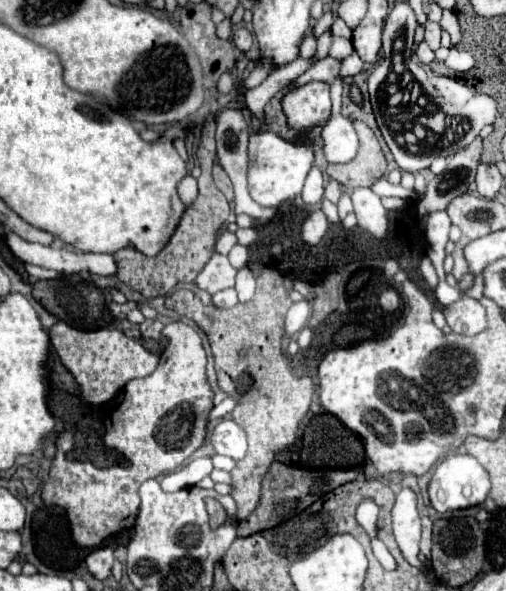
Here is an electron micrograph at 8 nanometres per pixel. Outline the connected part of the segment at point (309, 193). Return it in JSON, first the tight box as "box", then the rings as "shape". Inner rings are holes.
{"box":[302,167,324,205],"shape":[[[312,167],[310,173],[308,173],[308,177],[306,177],[304,189],[302,189],[302,201],[308,203],[308,205],[314,205],[314,203],[322,201],[322,195],[324,195],[322,173],[320,173],[318,167]]]}

